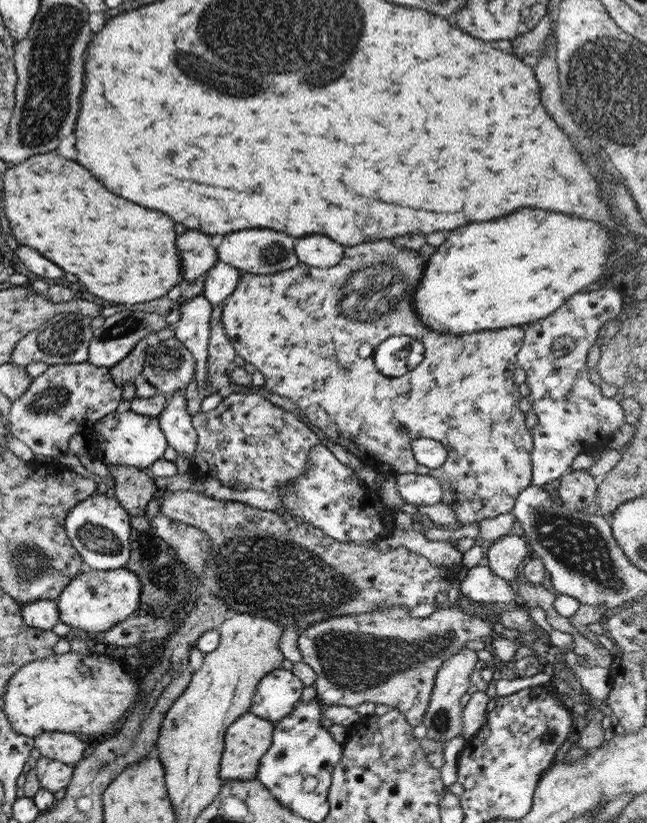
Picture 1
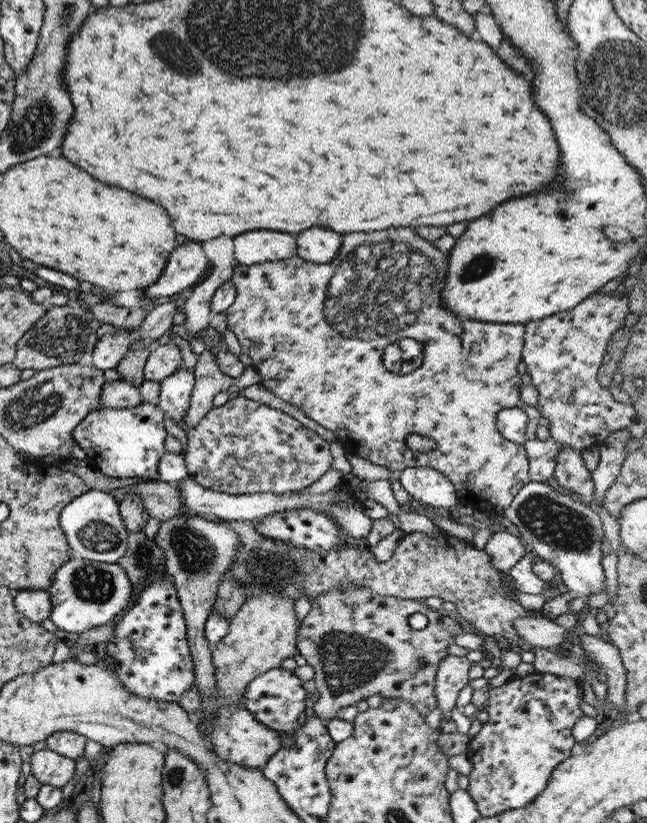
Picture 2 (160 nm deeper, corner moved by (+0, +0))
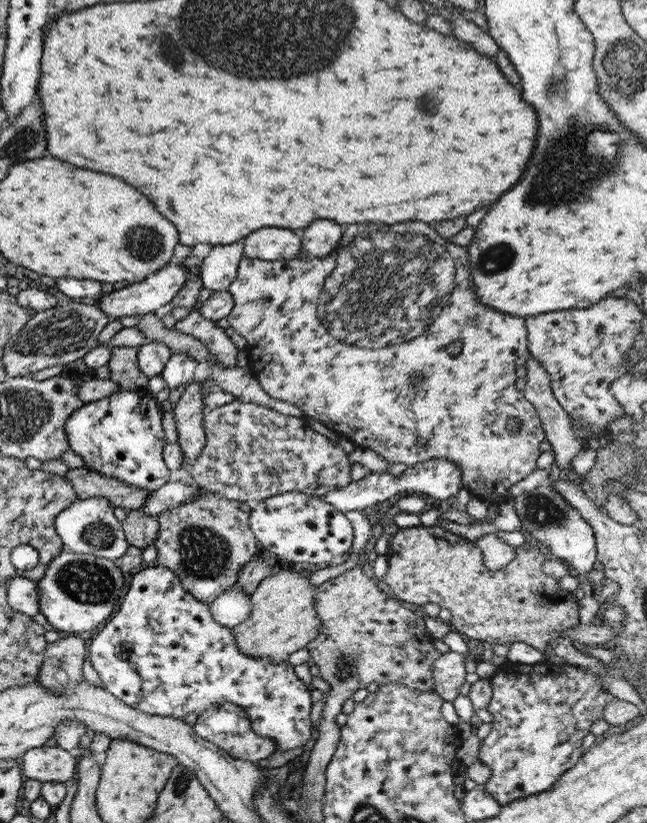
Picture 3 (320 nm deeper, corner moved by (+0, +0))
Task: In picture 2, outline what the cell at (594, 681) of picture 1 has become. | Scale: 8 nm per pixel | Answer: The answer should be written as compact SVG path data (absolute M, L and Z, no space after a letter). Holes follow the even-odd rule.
M527 552L507 571L507 577L511 581L513 587L520 592L528 594L538 594L541 590L549 590L548 598L560 594L561 588L550 586L548 581L543 581L532 572L533 560L528 556Z

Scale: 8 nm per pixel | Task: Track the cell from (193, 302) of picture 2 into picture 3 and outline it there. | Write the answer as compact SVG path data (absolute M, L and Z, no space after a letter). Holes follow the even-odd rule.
M241 242L212 246L200 265L202 288L225 291L236 277L239 261L243 257L242 248Z

